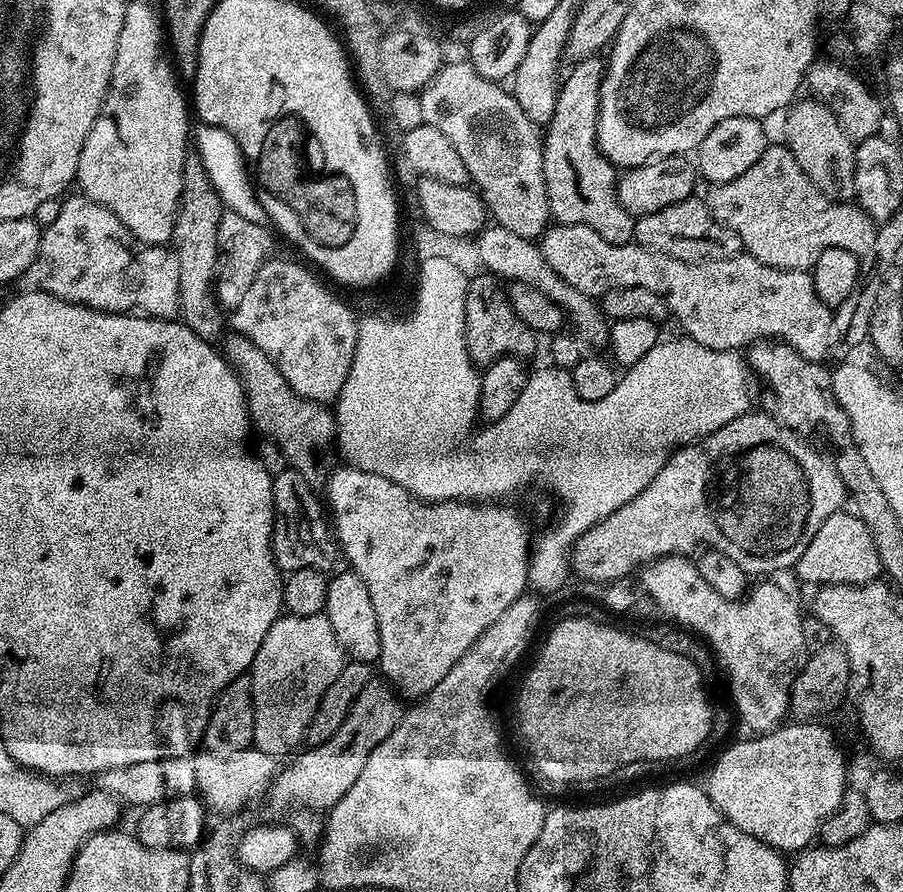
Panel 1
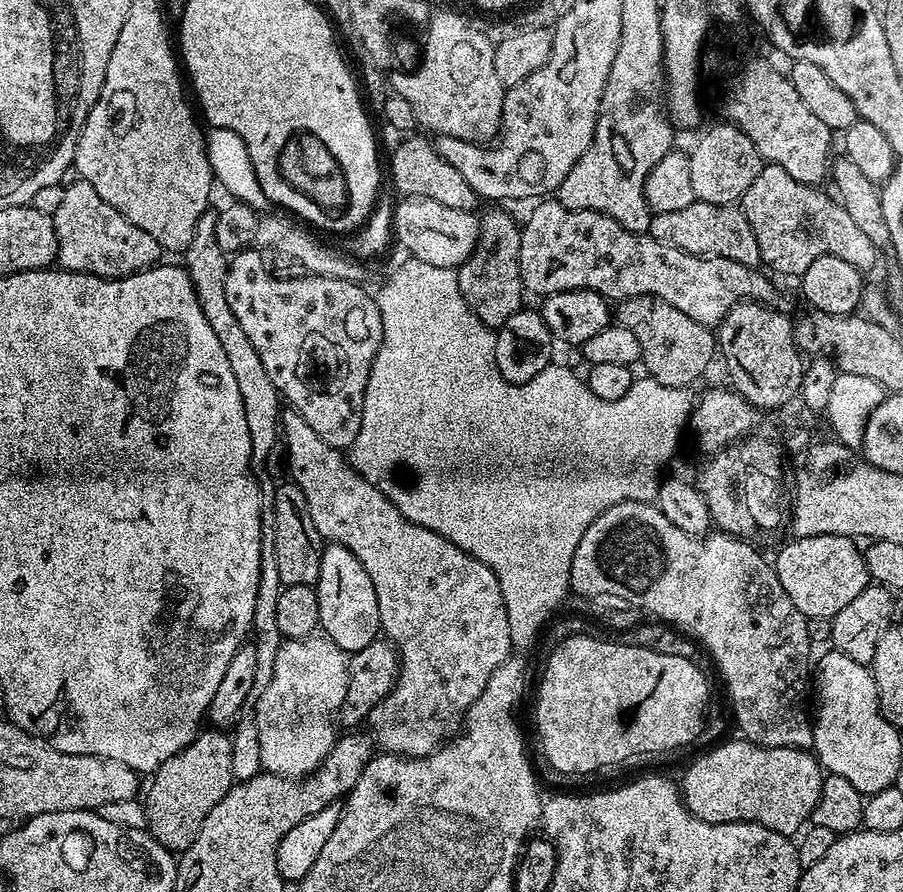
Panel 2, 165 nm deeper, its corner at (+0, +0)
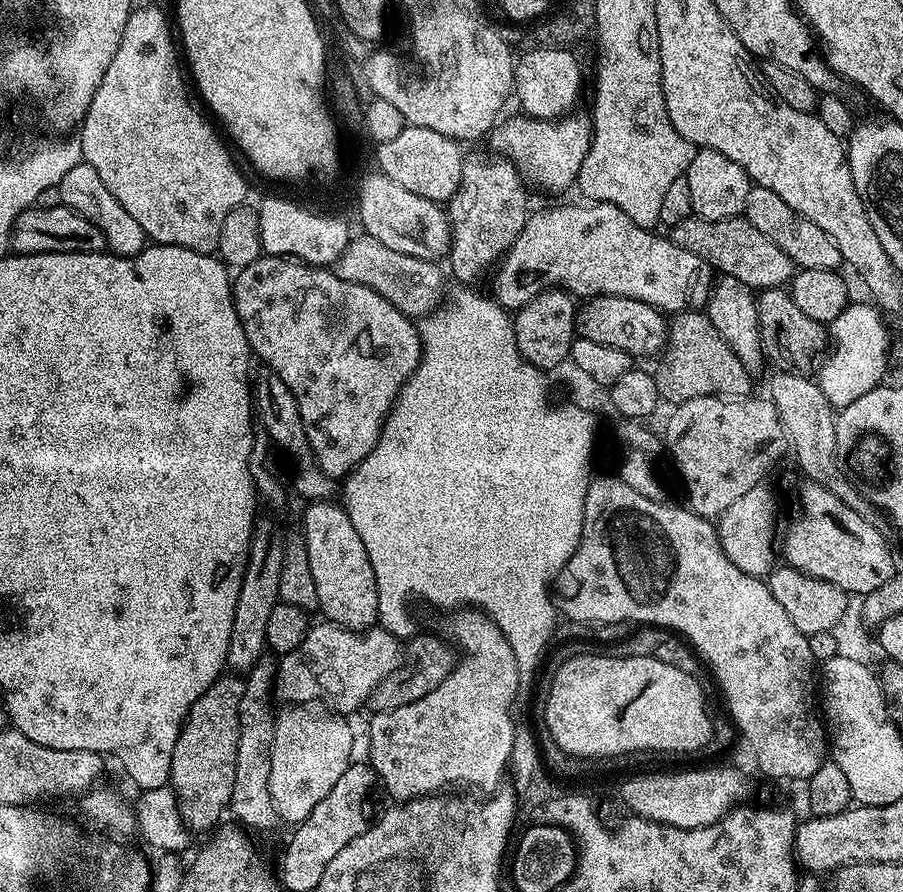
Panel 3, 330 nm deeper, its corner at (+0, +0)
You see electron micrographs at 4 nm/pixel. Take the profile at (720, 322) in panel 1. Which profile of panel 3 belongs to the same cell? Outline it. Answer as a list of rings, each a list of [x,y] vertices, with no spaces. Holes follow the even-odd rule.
[[[583,203],[560,204],[557,208],[544,208],[529,215],[522,234],[518,234],[502,263],[495,269],[497,272],[492,280],[491,295],[501,308],[519,310],[530,297],[537,296],[549,286],[559,286],[576,298],[591,298],[601,294],[634,298],[659,308],[665,314],[679,314],[708,300],[714,283],[714,269],[698,258],[698,254],[690,254],[690,250],[678,246],[667,235],[655,236],[655,231],[630,222],[630,218],[626,218],[618,206]]]

